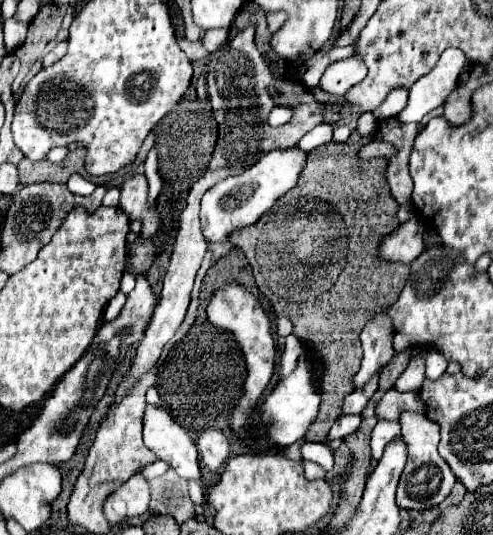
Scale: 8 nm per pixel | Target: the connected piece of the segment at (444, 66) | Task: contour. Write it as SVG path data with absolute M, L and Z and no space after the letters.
M451 47L445 49L439 63L433 71L423 75L411 89L407 107L397 115L401 123L419 123L423 115L433 111L435 107L443 105L447 95L457 87L457 77L465 65L467 57L463 51Z

